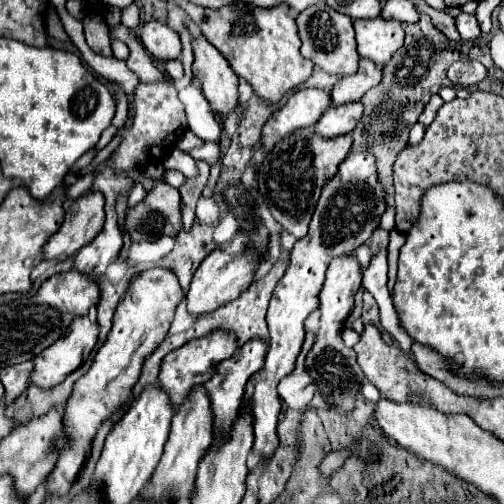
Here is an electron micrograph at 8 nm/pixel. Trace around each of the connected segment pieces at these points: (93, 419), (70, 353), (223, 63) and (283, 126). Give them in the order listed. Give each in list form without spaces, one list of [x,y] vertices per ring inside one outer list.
[[[156,267],[132,277],[124,299],[116,309],[114,325],[106,343],[98,349],[98,355],[94,357],[90,371],[84,377],[80,377],[80,381],[76,381],[74,391],[66,403],[64,421],[66,421],[66,435],[70,437],[70,447],[68,451],[62,451],[54,467],[54,473],[48,475],[48,493],[66,495],[70,491],[80,467],[88,457],[90,443],[96,435],[98,425],[128,401],[132,387],[140,377],[144,359],[166,337],[176,307],[180,305],[182,299],[184,291],[178,283],[178,277],[170,269]]]
[[[76,317],[66,329],[64,339],[58,339],[34,359],[36,373],[32,373],[32,383],[42,389],[62,383],[90,355],[98,343],[98,331],[98,323],[92,323],[88,317]]]
[[[202,35],[194,37],[194,77],[202,83],[204,95],[216,115],[226,117],[238,103],[238,77],[228,59],[214,49]]]
[[[300,89],[300,91],[292,93],[290,99],[288,99],[288,103],[282,109],[278,109],[274,113],[274,119],[270,119],[264,125],[264,129],[262,129],[262,151],[270,153],[270,149],[274,149],[276,143],[282,141],[288,133],[292,133],[296,129],[302,129],[302,127],[314,125],[328,105],[330,105],[330,93],[326,93],[322,89]]]

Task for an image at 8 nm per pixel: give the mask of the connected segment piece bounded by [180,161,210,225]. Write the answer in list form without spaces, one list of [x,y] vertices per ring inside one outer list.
[[[196,161],[198,167],[198,177],[194,179],[186,179],[184,185],[180,187],[180,195],[182,195],[182,219],[186,225],[194,223],[194,207],[198,197],[202,195],[202,189],[208,181],[208,171],[210,167],[206,165],[206,161]]]

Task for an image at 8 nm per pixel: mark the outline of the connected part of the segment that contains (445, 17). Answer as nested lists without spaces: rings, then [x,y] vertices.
[[[424,1],[418,3],[418,11],[420,11],[420,13],[428,13],[428,15],[432,17],[432,23],[436,25],[436,29],[440,29],[446,37],[450,37],[452,41],[460,41],[460,33],[456,31],[456,21],[454,21],[448,13],[436,11],[436,9],[432,9],[430,5],[426,5]]]

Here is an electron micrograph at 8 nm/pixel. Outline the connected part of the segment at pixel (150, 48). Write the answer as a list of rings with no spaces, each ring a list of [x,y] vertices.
[[[162,21],[144,23],[140,37],[142,37],[142,45],[146,47],[146,51],[160,61],[178,59],[182,53],[182,43],[180,43],[178,33]]]

